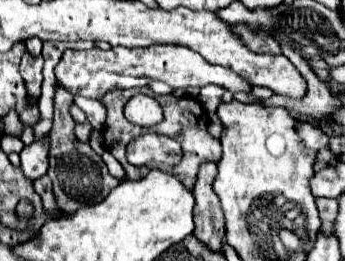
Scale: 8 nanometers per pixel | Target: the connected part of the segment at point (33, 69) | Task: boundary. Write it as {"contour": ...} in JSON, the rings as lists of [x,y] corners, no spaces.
{"contour":[[[28,51],[22,55],[22,63],[20,63],[20,75],[24,77],[26,81],[26,87],[28,87],[28,93],[30,97],[40,97],[40,85],[42,85],[42,65],[44,65],[44,59],[42,55],[34,57],[30,55]]]}

